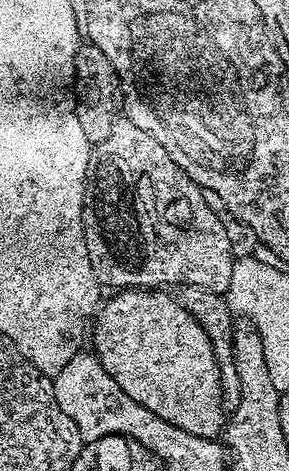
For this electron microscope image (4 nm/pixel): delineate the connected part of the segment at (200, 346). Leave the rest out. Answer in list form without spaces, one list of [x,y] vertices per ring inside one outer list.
[[[127,287],[115,292],[113,294],[114,298],[112,298],[110,302],[107,300],[105,304],[97,310],[96,316],[93,318],[92,341],[94,337],[94,346],[92,346],[92,352],[94,356],[97,357],[98,362],[104,367],[104,371],[120,385],[124,391],[124,395],[136,399],[136,403],[140,403],[140,407],[146,407],[148,411],[152,411],[152,415],[158,415],[160,419],[164,419],[168,423],[172,423],[192,435],[217,438],[224,429],[224,413],[222,417],[222,388],[224,388],[224,385],[220,380],[218,360],[214,358],[214,345],[208,339],[208,335],[204,329],[200,327],[200,323],[196,323],[196,319],[192,319],[192,315],[188,310],[178,304],[177,300],[175,300],[171,294],[169,297],[166,293],[169,292],[155,291],[153,289],[136,289],[133,287]]]

